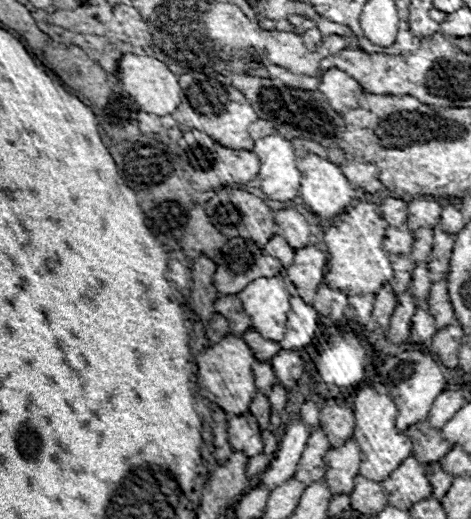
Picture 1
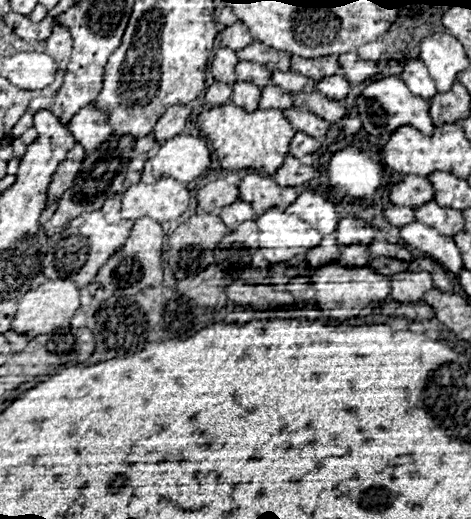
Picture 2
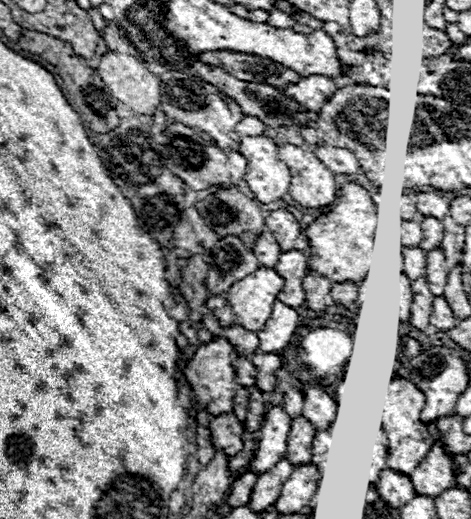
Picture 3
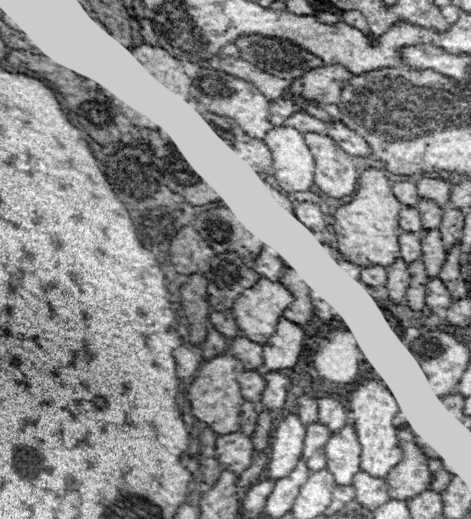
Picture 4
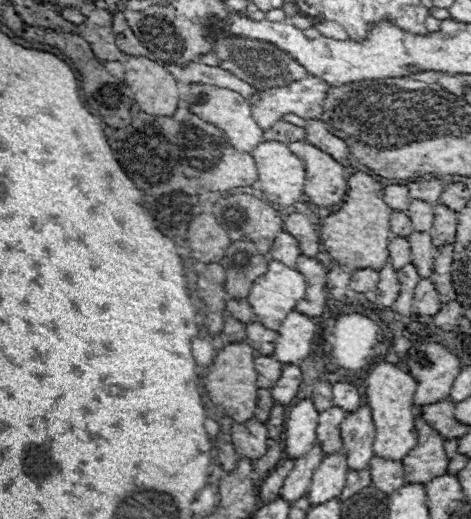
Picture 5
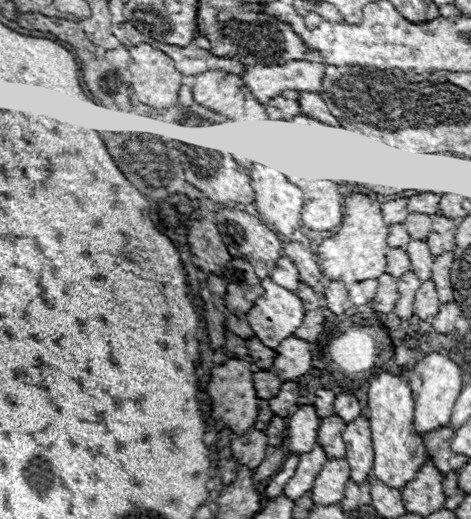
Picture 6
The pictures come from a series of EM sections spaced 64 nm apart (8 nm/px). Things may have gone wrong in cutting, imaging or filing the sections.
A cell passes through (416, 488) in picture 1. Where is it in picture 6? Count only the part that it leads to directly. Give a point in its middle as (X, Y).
(427, 495)

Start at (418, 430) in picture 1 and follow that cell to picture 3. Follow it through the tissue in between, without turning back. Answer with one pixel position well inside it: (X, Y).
(452, 428)

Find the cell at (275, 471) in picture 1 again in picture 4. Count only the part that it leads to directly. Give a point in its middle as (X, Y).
(287, 443)

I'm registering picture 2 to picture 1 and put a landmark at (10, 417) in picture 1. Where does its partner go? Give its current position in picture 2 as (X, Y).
(343, 513)

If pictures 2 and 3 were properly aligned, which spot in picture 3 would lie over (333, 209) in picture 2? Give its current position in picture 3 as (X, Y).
(284, 341)

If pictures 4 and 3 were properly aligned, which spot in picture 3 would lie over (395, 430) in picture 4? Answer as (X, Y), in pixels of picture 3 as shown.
(426, 420)

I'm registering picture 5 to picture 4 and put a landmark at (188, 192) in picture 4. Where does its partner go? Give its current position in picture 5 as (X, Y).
(203, 178)

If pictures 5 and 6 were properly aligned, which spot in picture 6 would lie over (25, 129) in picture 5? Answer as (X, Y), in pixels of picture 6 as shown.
(23, 145)

